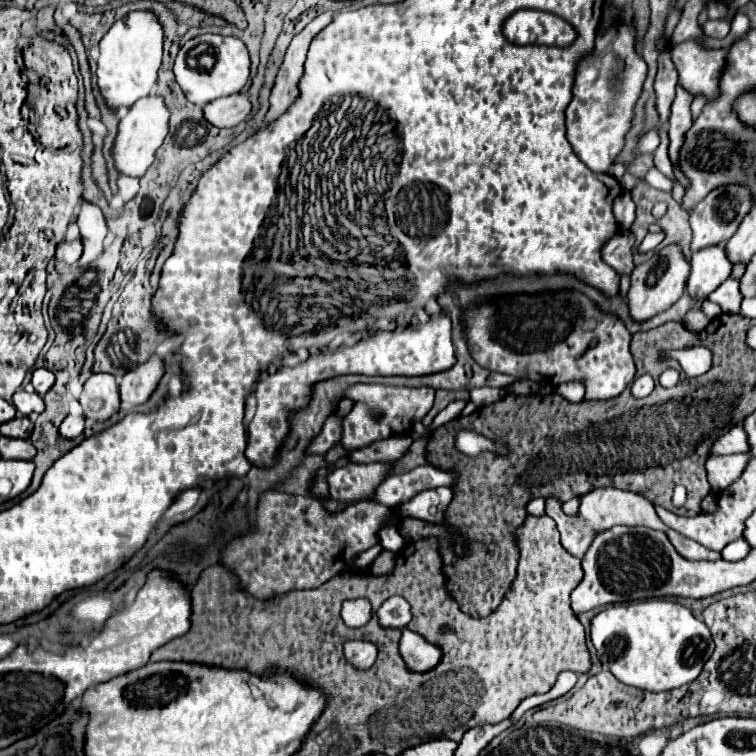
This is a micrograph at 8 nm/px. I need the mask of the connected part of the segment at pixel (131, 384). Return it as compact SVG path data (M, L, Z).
M154 353L154 355L150 355L150 359L146 363L136 367L132 373L128 371L122 377L122 381L120 381L120 399L122 399L122 403L124 405L142 405L142 403L146 403L150 399L150 395L156 391L162 377L164 377L164 359L162 359L162 355Z

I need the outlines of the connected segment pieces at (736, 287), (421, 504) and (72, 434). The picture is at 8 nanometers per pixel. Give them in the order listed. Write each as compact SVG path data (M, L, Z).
M728 277L728 281L724 281L720 287L716 287L708 299L718 303L722 307L724 313L738 313L740 309L740 279L736 277Z
M436 487L418 493L412 501L404 503L402 507L394 509L398 517L418 517L430 523L442 523L444 511L452 501L452 487Z
M68 415L60 425L60 437L62 439L76 439L84 433L84 417L72 417Z

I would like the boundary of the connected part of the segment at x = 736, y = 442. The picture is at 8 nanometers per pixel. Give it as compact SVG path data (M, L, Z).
M732 427L732 431L724 433L714 445L712 445L712 455L722 455L722 453L740 453L746 451L746 433L742 427Z

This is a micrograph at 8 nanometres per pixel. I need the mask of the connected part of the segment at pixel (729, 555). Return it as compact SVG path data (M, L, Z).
M740 537L740 539L728 543L728 545L722 549L722 559L726 559L726 561L740 561L740 559L744 559L750 551L752 551L750 543L748 543L744 537Z

